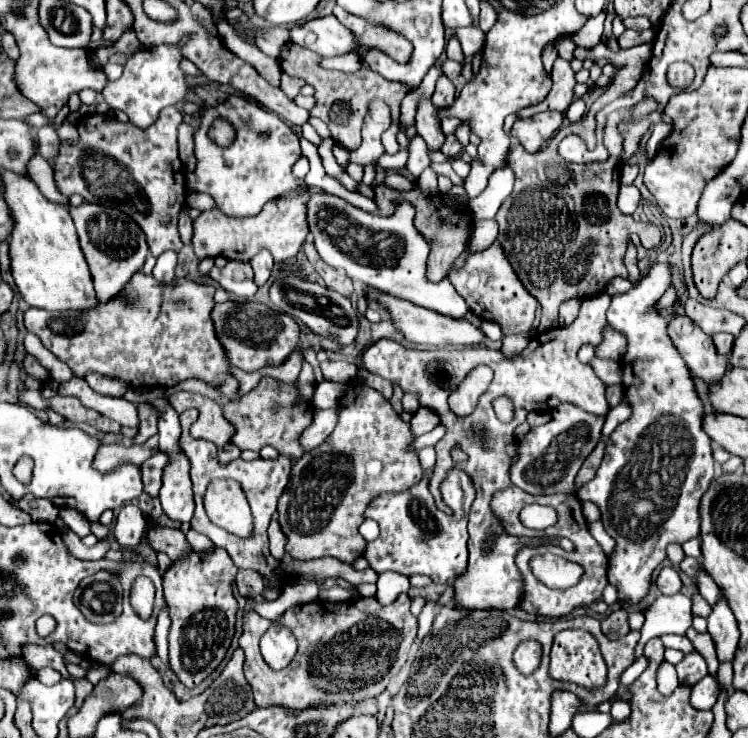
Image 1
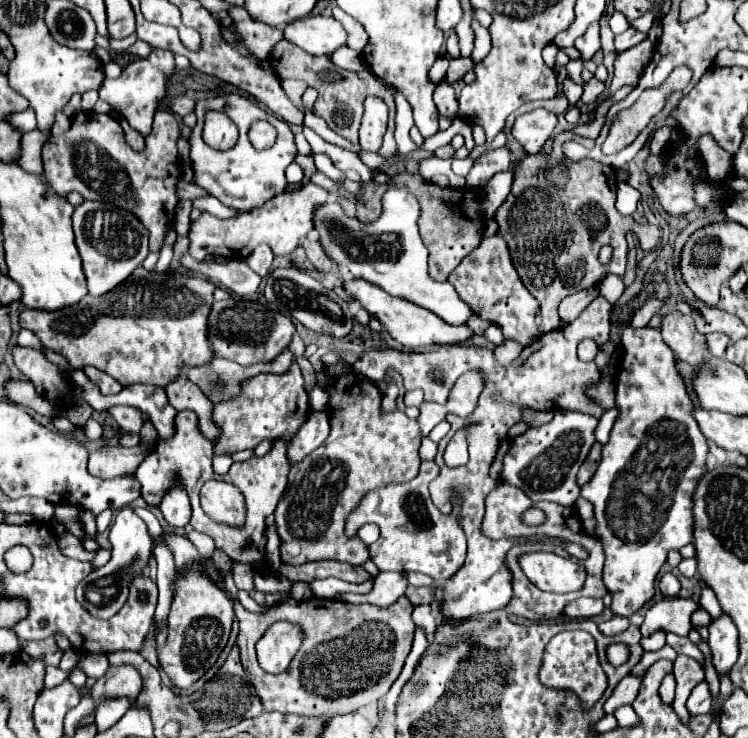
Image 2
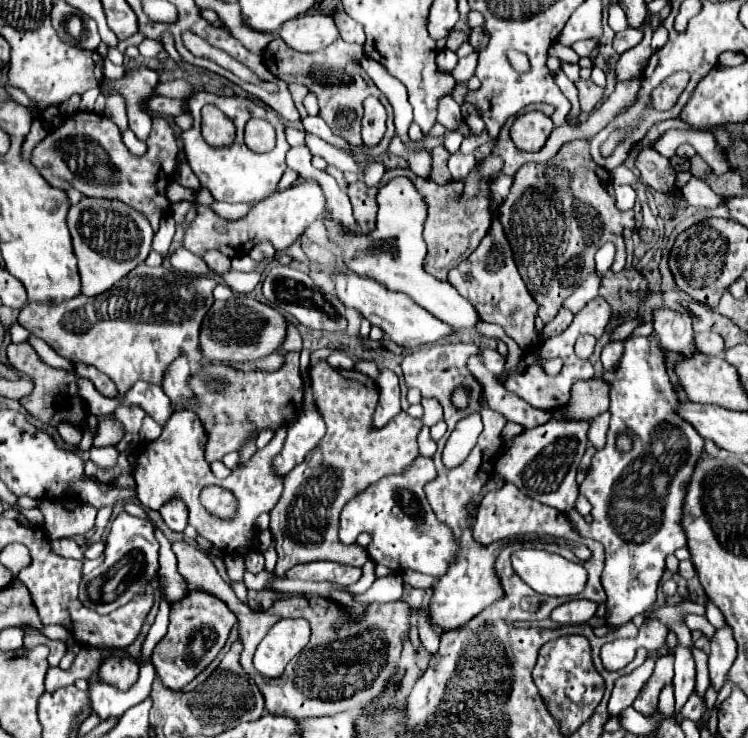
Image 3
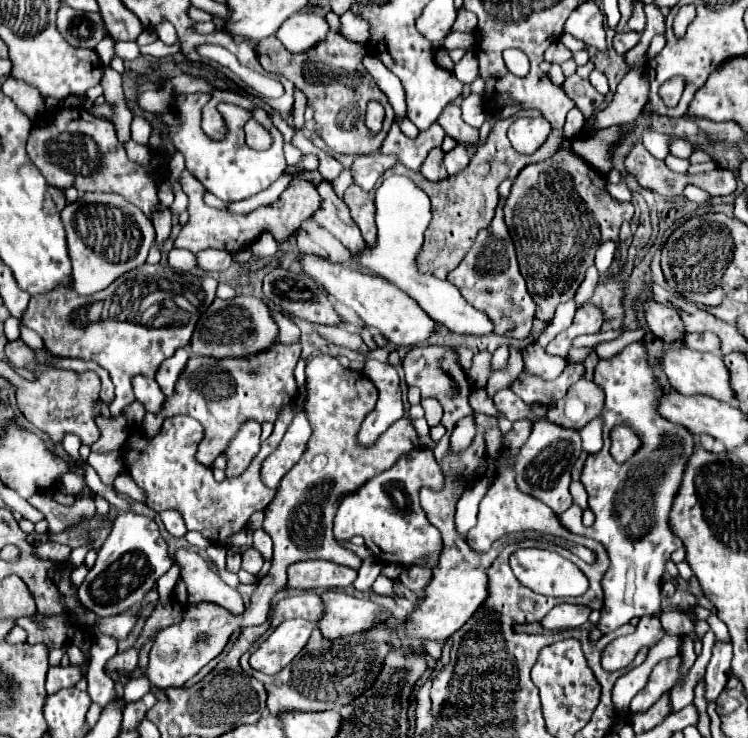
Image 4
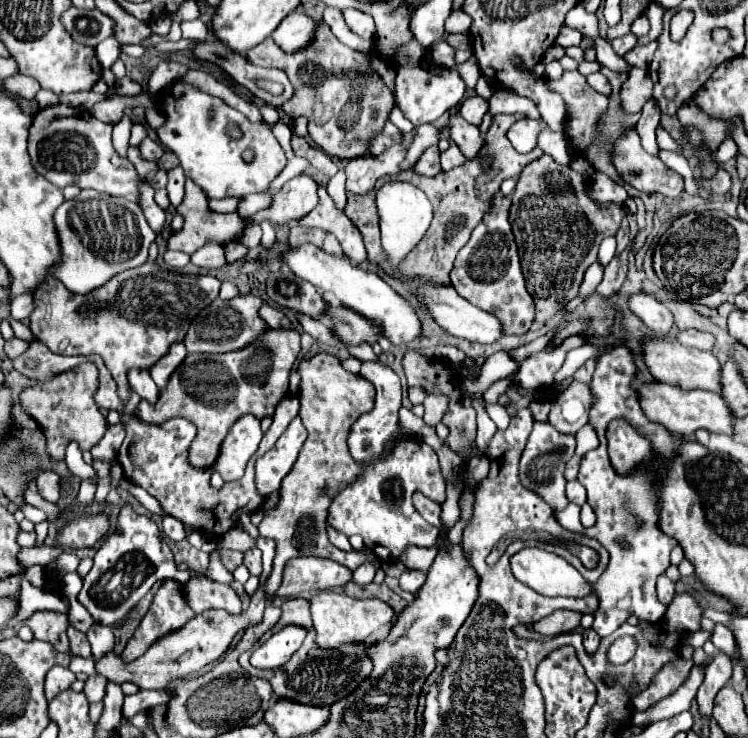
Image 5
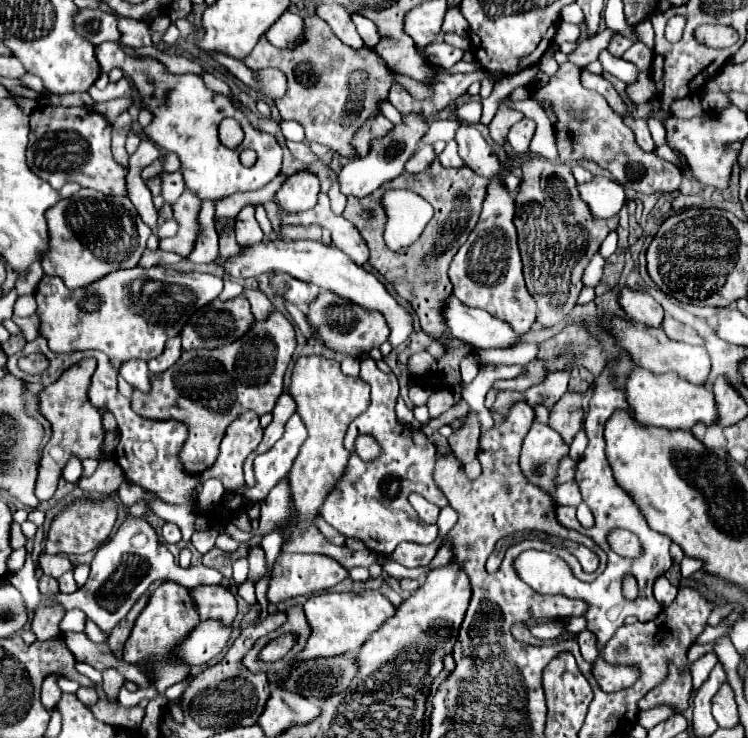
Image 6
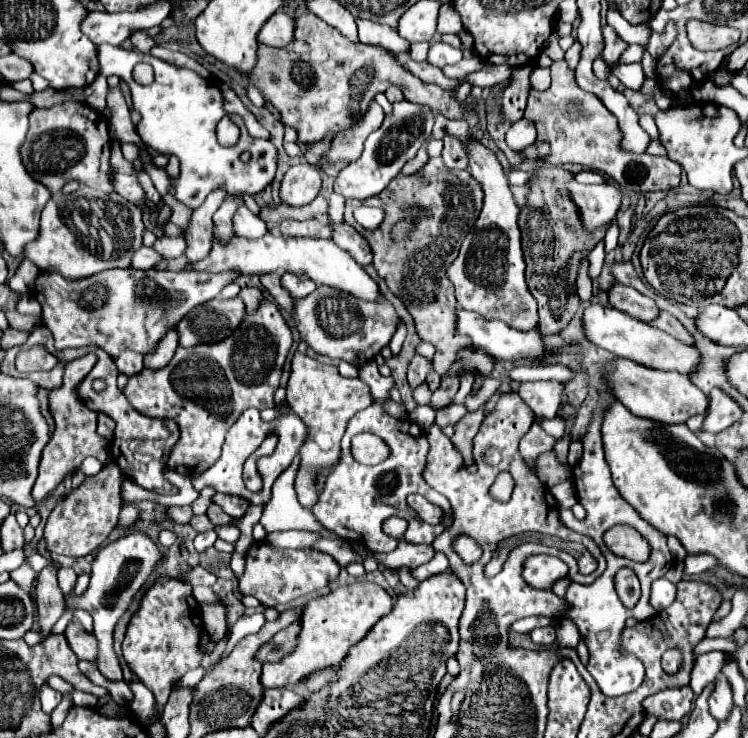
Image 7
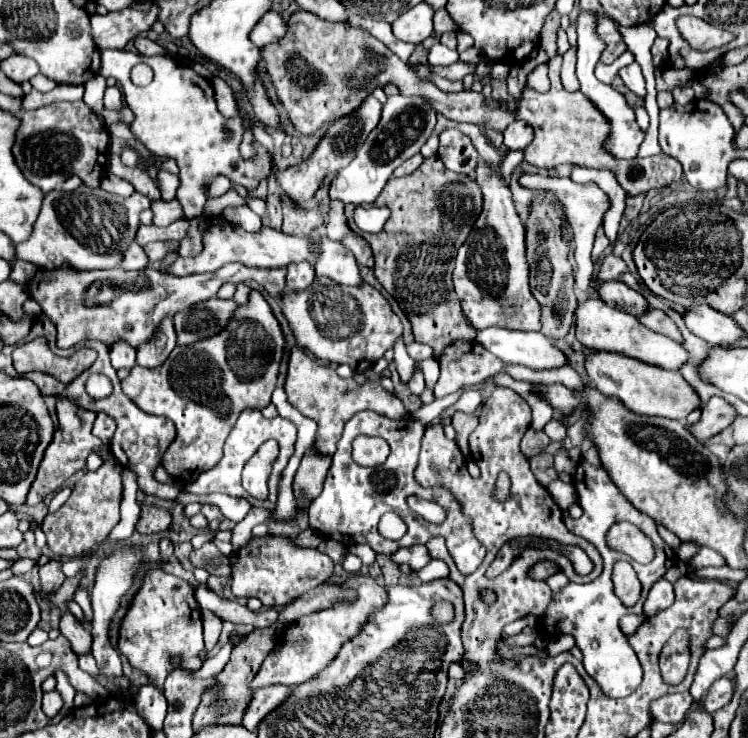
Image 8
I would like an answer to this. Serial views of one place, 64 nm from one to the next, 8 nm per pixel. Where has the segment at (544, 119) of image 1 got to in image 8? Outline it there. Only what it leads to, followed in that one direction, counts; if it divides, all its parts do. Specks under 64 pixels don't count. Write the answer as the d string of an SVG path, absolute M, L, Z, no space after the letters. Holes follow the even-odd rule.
M516 120L508 124L504 130L504 146L508 150L524 150L534 138L534 130L530 124L524 124L522 120Z

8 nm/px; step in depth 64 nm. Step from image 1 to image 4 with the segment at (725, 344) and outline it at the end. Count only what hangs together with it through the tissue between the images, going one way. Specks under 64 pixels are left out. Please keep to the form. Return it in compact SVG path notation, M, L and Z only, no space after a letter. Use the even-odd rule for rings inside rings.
M700 332L700 334L686 334L684 344L688 348L700 350L700 352L712 352L712 354L720 354L720 340L716 334L712 332Z

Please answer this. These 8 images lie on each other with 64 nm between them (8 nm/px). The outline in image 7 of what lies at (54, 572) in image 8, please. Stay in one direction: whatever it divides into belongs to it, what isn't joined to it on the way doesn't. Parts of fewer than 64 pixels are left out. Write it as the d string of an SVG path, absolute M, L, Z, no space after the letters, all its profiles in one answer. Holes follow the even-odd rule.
M44 568L38 574L38 584L36 584L36 616L40 624L40 636L46 638L52 634L52 626L56 620L64 614L66 604L64 604L64 594L60 592L58 578L56 578L56 568Z

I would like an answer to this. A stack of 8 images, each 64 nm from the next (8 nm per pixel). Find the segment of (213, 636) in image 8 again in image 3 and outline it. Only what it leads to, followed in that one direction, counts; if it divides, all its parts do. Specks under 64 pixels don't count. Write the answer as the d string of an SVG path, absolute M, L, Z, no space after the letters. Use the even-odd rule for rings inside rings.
M182 540L172 542L172 550L178 558L178 572L186 578L188 588L200 588L214 596L218 596L222 602L228 604L228 608L236 614L240 622L240 640L242 640L242 654L240 664L244 672L256 682L260 688L266 710L276 716L290 716L290 718L312 718L312 716L334 716L340 712L350 712L354 708L362 708L376 700L392 682L400 668L400 654L404 640L408 640L410 634L410 616L412 608L404 602L392 602L392 604L370 604L366 608L364 620L356 620L356 624L340 626L340 620L344 618L344 608L336 608L332 600L316 596L316 594L300 594L300 596L286 596L276 600L268 610L252 610L244 606L230 584L226 584L220 574L216 572L214 562L208 558L208 554L200 552L194 544ZM282 618L304 618L310 622L310 642L306 648L292 660L292 664L286 668L286 672L278 678L266 678L256 672L252 664L252 656L256 646L260 644L260 638L266 636L270 626Z

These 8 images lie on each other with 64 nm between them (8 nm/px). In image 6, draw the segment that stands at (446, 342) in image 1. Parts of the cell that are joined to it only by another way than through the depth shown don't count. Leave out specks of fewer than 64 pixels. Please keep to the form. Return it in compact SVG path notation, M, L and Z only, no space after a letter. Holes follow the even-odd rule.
M268 240L268 242L260 242L256 246L244 248L238 256L230 258L230 260L222 260L218 258L218 262L224 264L226 272L236 276L236 278L252 278L264 272L286 272L298 280L316 284L320 288L324 288L326 292L334 292L358 306L362 306L364 310L370 312L380 312L384 314L388 328L390 328L390 336L388 342L392 344L392 348L396 348L398 344L402 344L410 334L412 334L412 316L410 312L400 306L394 296L386 290L386 286L372 274L366 272L362 266L354 264L342 250L338 250L336 246L326 246L322 242L314 242L314 240Z

